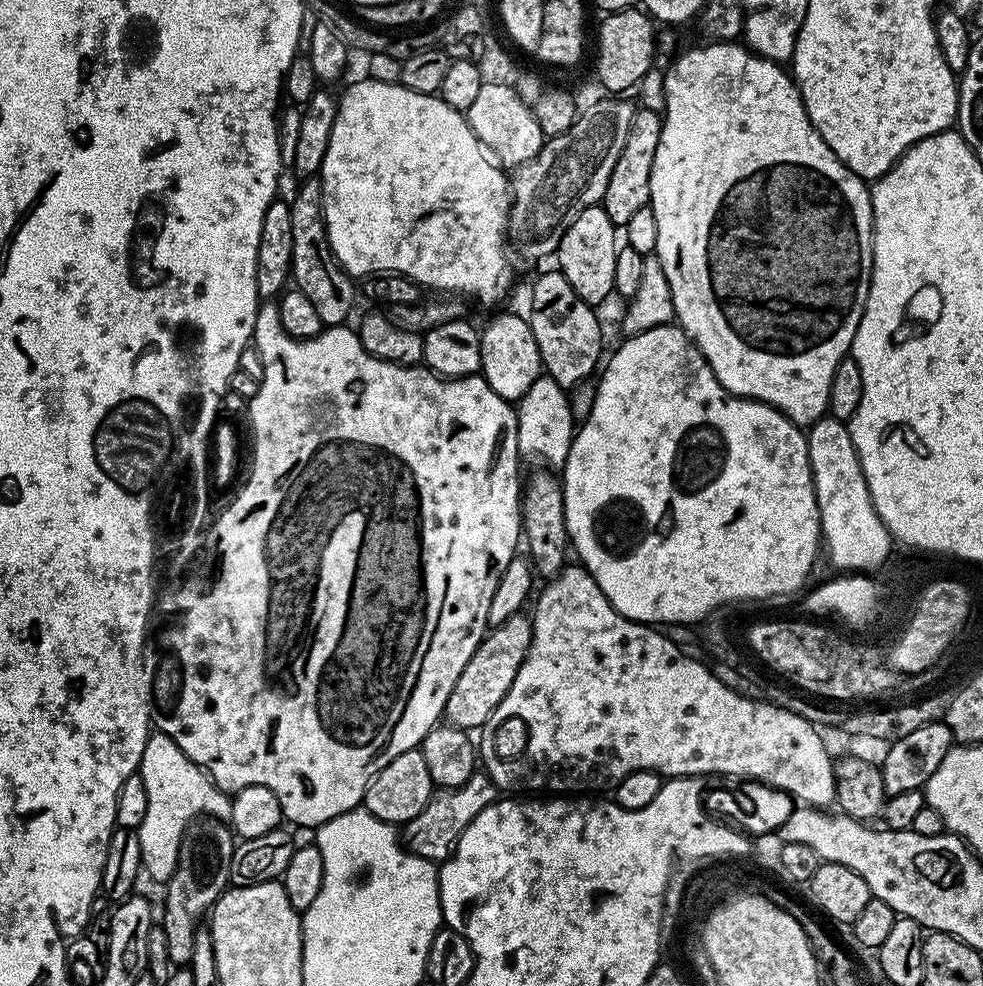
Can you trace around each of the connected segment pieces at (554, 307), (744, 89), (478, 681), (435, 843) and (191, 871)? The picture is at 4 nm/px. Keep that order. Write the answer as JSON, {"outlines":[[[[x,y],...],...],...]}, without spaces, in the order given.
{"outlines":[[[[558,270],[542,273],[532,288],[532,313],[527,313],[526,319],[534,334],[534,342],[538,342],[540,363],[543,371],[566,390],[585,383],[591,377],[588,375],[592,371],[595,373],[601,363],[604,336],[600,333],[600,320],[596,312],[593,305],[574,294],[574,286],[570,286]]],[[[704,42],[701,48],[688,48],[669,68],[664,72],[664,89],[666,90],[666,106],[662,113],[664,125],[662,126],[662,138],[658,138],[658,151],[654,153],[654,170],[650,170],[650,207],[654,214],[654,222],[658,222],[658,246],[654,255],[662,262],[662,270],[666,272],[666,282],[670,282],[670,294],[676,311],[675,319],[684,333],[696,343],[700,353],[706,358],[710,370],[722,382],[727,392],[736,396],[743,396],[746,400],[761,400],[763,404],[769,404],[771,408],[777,408],[790,422],[801,426],[811,426],[828,411],[828,399],[830,398],[830,382],[834,382],[834,370],[838,370],[838,362],[849,355],[852,339],[858,330],[860,320],[864,317],[866,298],[872,281],[872,194],[869,185],[860,177],[856,176],[845,166],[840,159],[826,146],[822,134],[810,122],[810,118],[804,109],[804,103],[800,97],[800,91],[796,89],[796,82],[787,71],[784,72],[775,60],[767,60],[764,56],[749,50],[740,42]]],[[[517,614],[506,618],[506,622],[495,625],[485,635],[484,641],[476,647],[462,674],[458,674],[458,682],[454,682],[450,698],[446,698],[443,719],[455,728],[465,730],[483,728],[486,718],[490,718],[490,714],[498,710],[498,702],[502,702],[510,686],[514,686],[514,678],[528,656],[531,641],[532,621],[527,615]]],[[[477,770],[462,786],[433,791],[430,802],[426,802],[426,810],[422,810],[422,814],[410,818],[410,822],[403,825],[402,843],[416,856],[433,862],[443,862],[456,849],[462,830],[466,830],[466,826],[470,826],[470,822],[474,822],[474,818],[478,818],[478,814],[482,814],[482,810],[486,810],[486,806],[490,806],[496,799],[496,783],[488,777],[487,772]]],[[[201,816],[188,824],[188,831],[180,839],[178,850],[178,862],[174,874],[166,881],[168,888],[164,892],[164,921],[162,927],[166,934],[166,947],[170,954],[170,962],[173,966],[191,965],[196,949],[196,934],[201,927],[200,919],[205,919],[206,913],[216,905],[216,900],[229,887],[230,858],[236,849],[237,841],[234,833],[225,821],[218,820],[214,816]]]]}

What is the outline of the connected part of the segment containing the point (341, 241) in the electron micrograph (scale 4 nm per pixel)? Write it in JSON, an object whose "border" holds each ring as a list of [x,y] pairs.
{"border":[[[371,78],[363,79],[357,84],[350,85],[345,90],[344,97],[342,95],[339,97],[338,114],[334,130],[330,134],[330,146],[326,150],[324,165],[320,167],[318,173],[318,179],[324,190],[324,221],[328,231],[328,241],[338,262],[353,278],[363,278],[375,272],[397,272],[409,276],[424,290],[437,288],[440,291],[437,293],[440,294],[459,294],[464,298],[476,296],[480,304],[498,303],[512,288],[512,264],[508,261],[509,249],[506,247],[508,215],[512,209],[512,186],[505,169],[490,159],[484,145],[480,143],[480,139],[468,124],[465,113],[454,110],[445,100],[441,100],[439,95],[418,94],[399,82],[387,84]]]}

